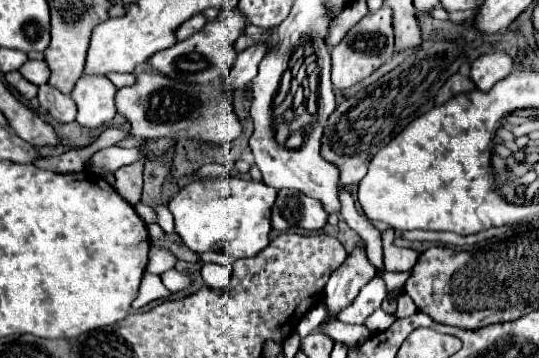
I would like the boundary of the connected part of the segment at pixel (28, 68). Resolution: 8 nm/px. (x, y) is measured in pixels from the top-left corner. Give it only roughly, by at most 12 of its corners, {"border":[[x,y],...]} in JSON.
{"border":[[28,60],[20,68],[28,82],[42,86],[50,78],[44,60]]}

